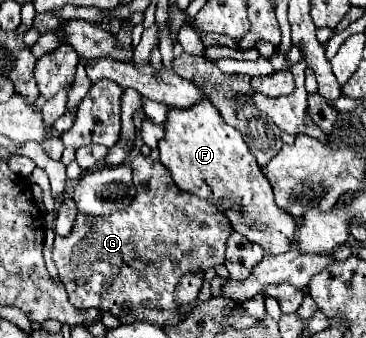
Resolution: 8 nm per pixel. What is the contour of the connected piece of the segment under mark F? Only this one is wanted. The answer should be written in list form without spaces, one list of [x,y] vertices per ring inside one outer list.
[[[204,99],[192,109],[170,109],[166,135],[158,149],[160,163],[170,169],[178,189],[196,195],[214,207],[224,207],[224,203],[230,201],[230,207],[224,209],[224,213],[234,231],[258,243],[268,255],[290,251],[298,231],[296,217],[290,217],[290,213],[274,203],[270,183],[256,165],[256,159],[244,143],[240,131],[224,123],[218,109],[210,101]]]

